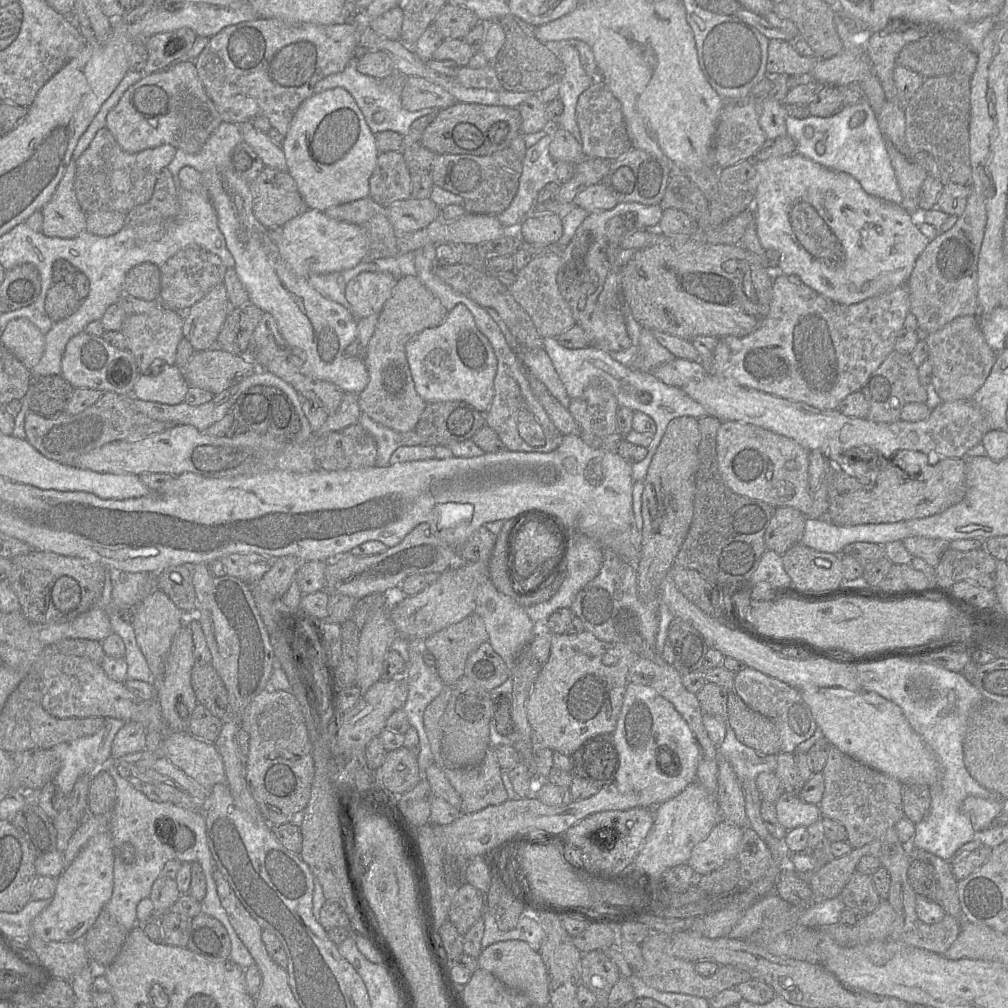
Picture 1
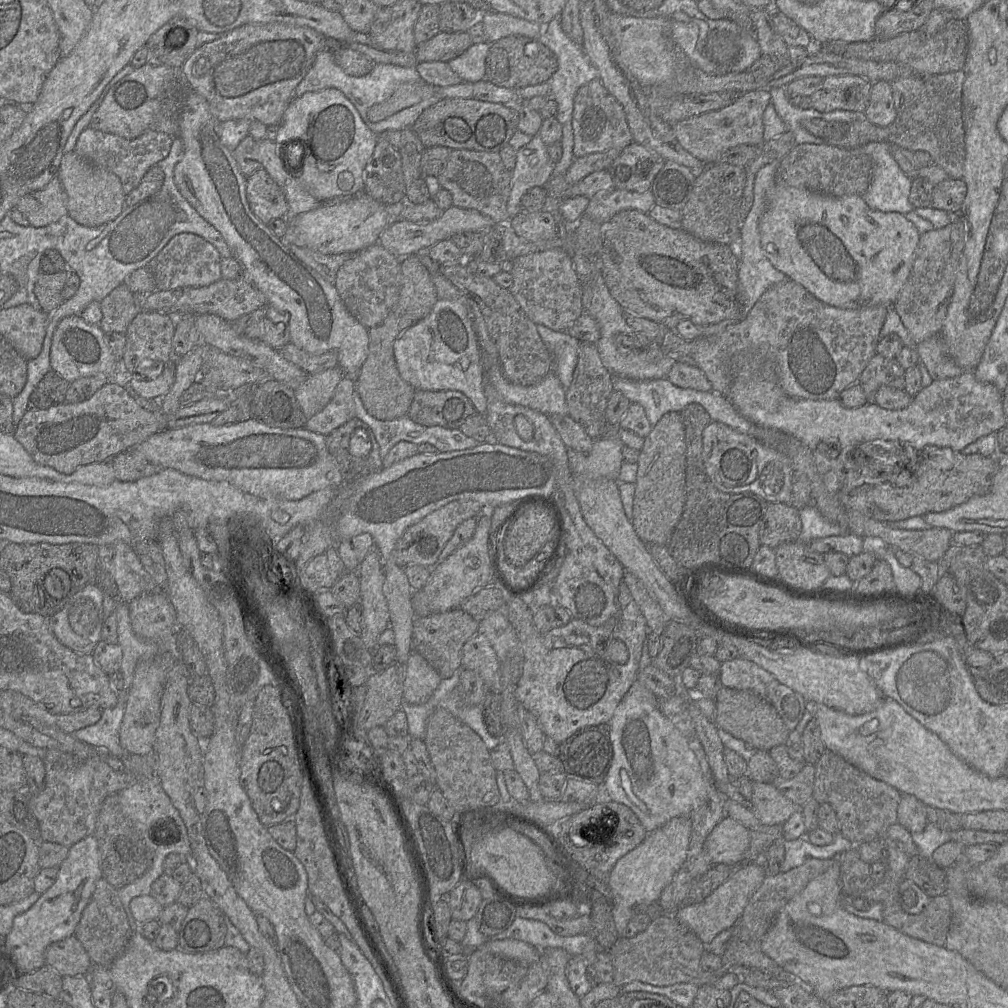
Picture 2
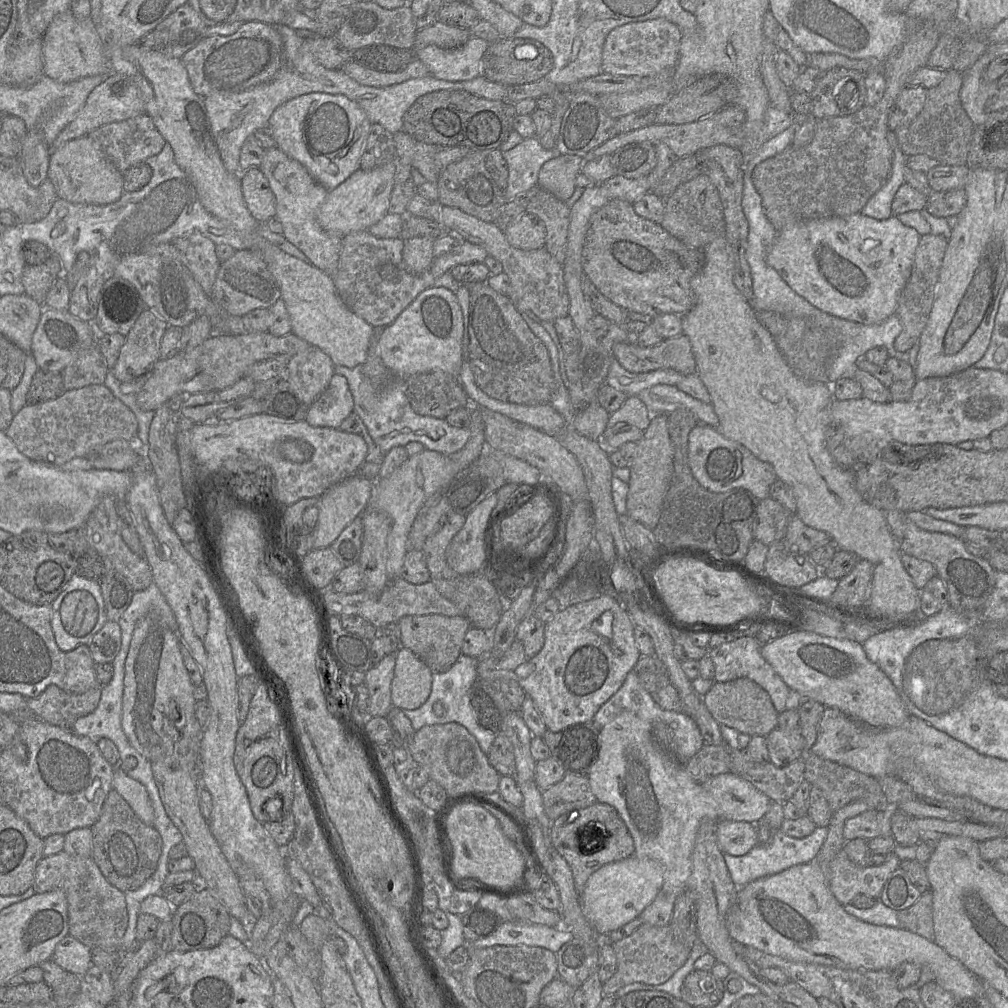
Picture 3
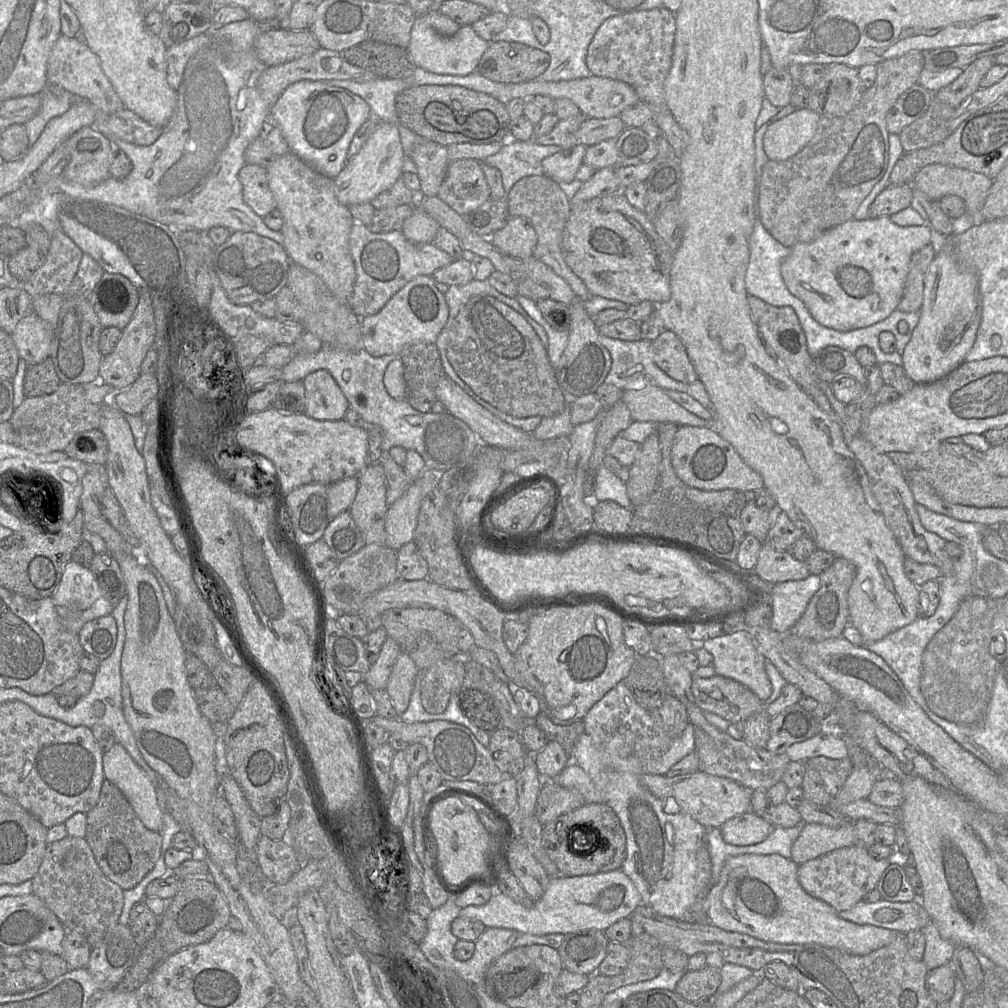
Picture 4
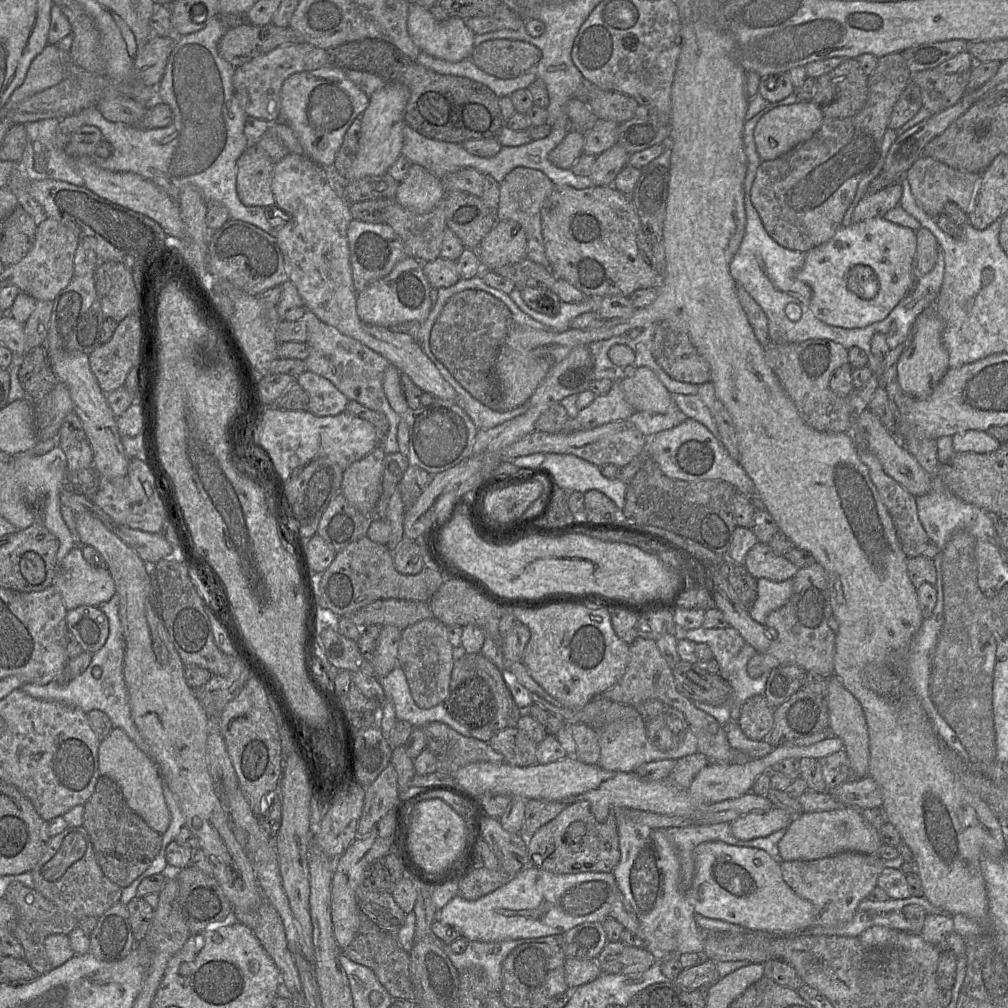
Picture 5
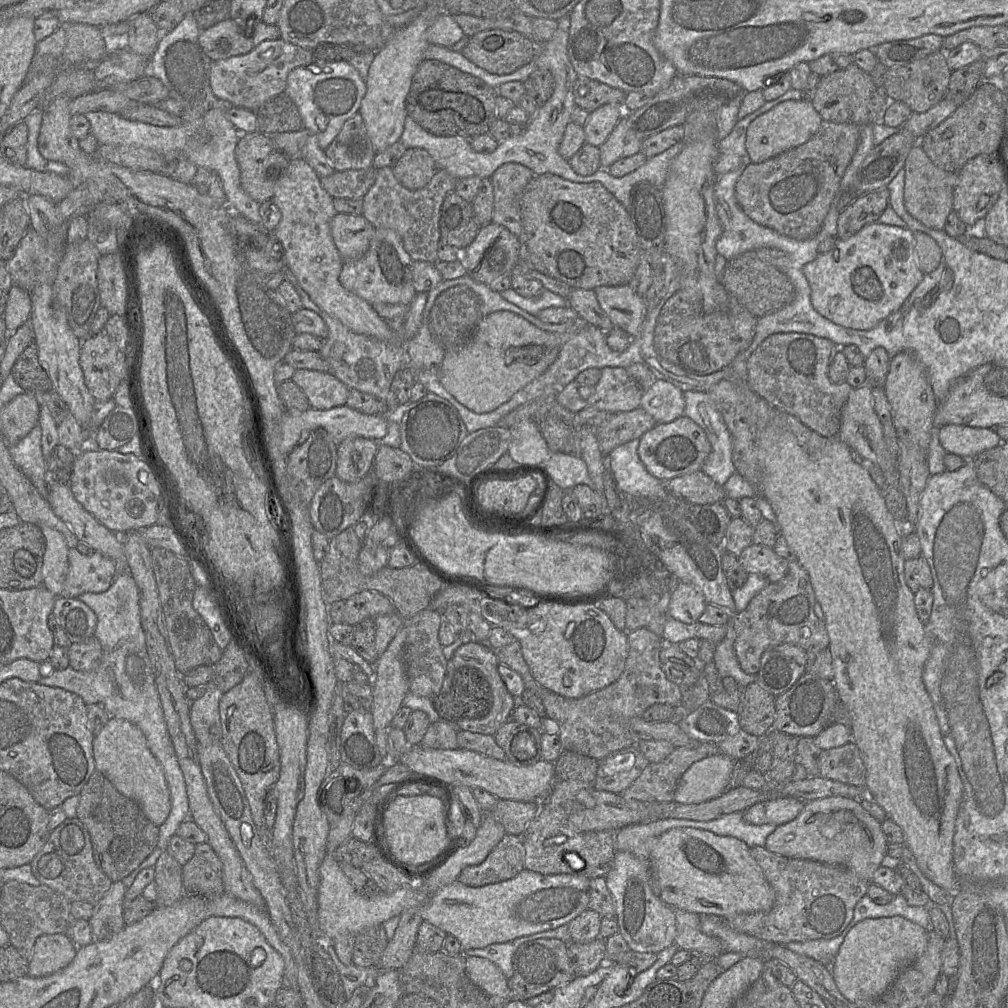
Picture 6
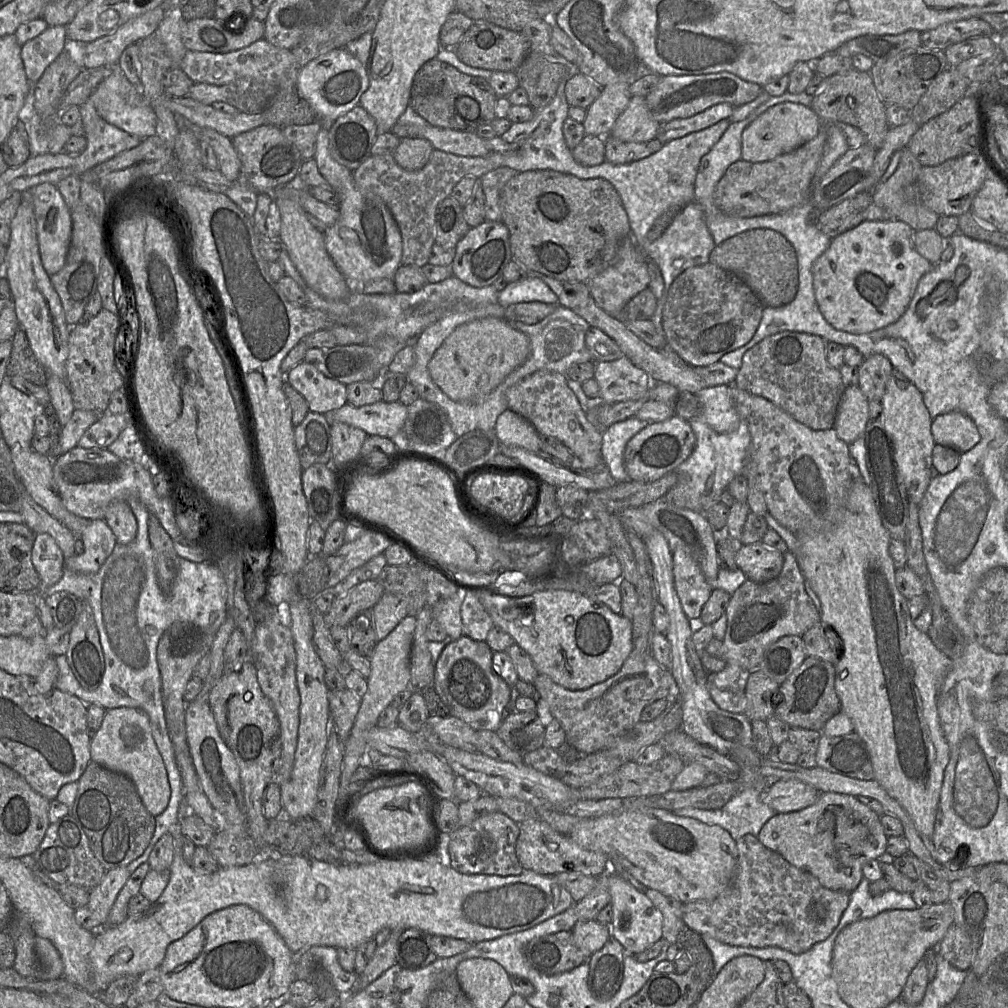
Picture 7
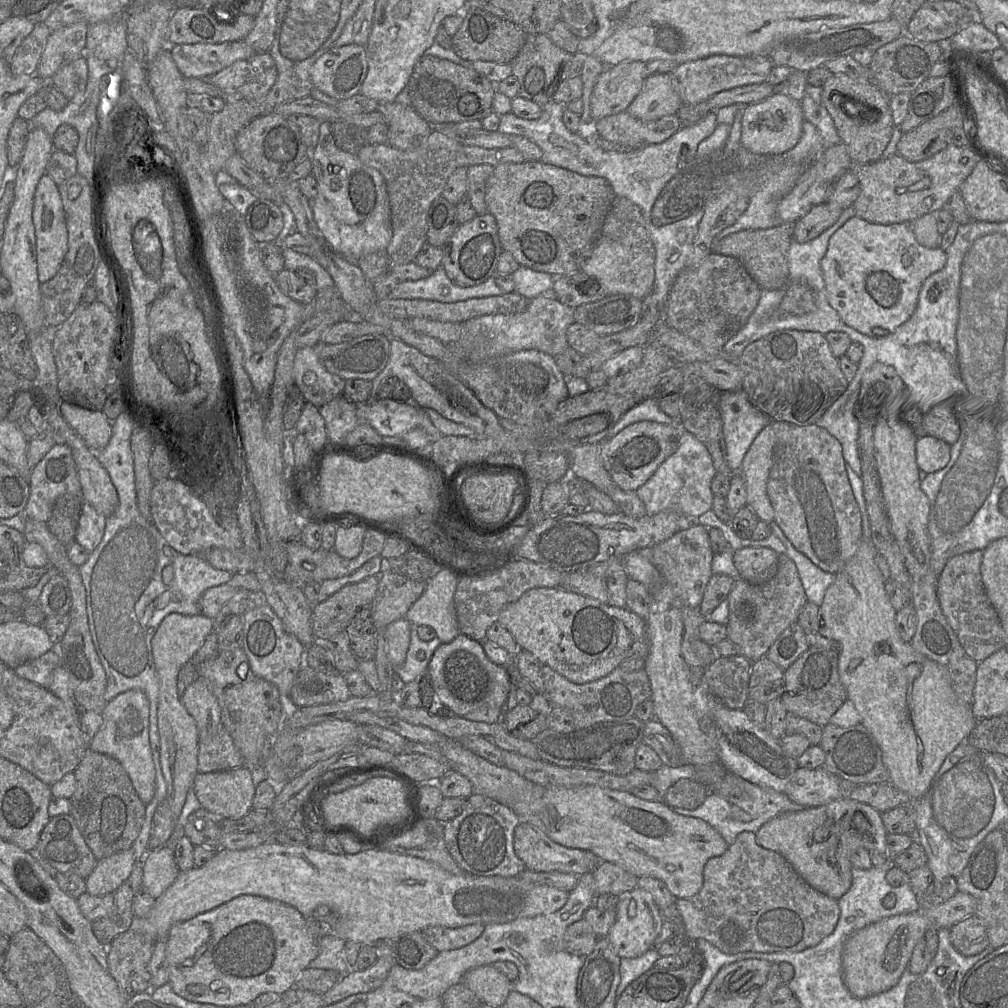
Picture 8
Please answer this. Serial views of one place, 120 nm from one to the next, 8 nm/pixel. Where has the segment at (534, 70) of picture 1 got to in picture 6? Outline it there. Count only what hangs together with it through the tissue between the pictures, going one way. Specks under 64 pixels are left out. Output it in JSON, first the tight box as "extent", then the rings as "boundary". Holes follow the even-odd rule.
{"extent":[461,29,538,75],"boundary":[[[490,29],[472,35],[461,53],[489,73],[506,75],[533,61],[538,47],[519,32]]]}

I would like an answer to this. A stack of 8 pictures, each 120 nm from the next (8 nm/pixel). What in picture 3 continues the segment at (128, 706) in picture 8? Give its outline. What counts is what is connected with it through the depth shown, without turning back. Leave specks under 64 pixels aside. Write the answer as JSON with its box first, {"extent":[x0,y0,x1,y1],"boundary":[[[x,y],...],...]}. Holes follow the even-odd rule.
{"extent":[112,766,153,825],"boundary":[[[117,766],[114,767],[112,786],[144,824],[153,825],[153,808],[148,793],[141,783],[129,777]]]}

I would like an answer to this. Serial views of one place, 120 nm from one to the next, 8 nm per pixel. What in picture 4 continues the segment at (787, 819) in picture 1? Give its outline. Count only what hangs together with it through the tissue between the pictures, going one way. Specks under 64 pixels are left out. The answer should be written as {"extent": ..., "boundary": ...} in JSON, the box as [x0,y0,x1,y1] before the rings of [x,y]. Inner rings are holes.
{"extent":[643,771,752,828],"boundary":[[[696,771],[684,775],[643,773],[643,785],[664,802],[667,813],[685,813],[706,828],[719,828],[729,819],[751,811],[752,791],[738,782],[721,776]]]}

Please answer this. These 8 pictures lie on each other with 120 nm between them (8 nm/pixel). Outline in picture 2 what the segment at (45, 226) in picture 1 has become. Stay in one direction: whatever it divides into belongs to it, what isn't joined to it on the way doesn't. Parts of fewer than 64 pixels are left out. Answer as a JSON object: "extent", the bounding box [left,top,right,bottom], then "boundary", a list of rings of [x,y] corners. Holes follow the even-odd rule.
{"extent":[15,176,68,228],"boundary":[[[56,176],[43,189],[21,197],[15,209],[35,228],[47,226],[68,215],[66,195]]]}

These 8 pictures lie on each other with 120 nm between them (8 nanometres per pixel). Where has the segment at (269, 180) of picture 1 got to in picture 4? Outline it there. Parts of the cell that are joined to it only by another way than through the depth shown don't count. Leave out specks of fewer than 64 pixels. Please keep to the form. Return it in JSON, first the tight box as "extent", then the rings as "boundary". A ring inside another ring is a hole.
{"extent":[239,163,276,218],"boundary":[[[245,163],[239,171],[244,202],[258,216],[264,218],[276,208],[276,200],[269,188],[266,167]]]}

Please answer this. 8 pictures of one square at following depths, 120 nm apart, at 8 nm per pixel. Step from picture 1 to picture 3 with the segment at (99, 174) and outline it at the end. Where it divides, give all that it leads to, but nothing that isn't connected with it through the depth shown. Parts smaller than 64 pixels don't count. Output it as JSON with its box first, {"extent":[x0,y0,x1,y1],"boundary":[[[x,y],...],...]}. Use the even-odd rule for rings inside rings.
{"extent":[87,114,166,173],"boundary":[[[146,114],[101,126],[87,135],[97,141],[106,157],[121,173],[159,154],[166,143]]]}

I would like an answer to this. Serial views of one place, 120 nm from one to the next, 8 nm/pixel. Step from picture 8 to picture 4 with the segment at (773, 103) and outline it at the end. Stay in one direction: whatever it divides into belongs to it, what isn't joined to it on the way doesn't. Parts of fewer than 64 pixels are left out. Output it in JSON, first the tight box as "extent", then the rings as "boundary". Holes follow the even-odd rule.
{"extent":[763,108,821,161],"boundary":[[[809,108],[795,109],[783,118],[769,121],[763,148],[770,161],[786,160],[813,138],[821,116]]]}

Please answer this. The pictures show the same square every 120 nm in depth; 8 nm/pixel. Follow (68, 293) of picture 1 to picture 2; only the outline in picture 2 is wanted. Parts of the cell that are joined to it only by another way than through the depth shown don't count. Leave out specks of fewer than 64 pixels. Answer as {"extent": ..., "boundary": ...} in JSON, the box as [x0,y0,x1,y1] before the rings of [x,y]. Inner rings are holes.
{"extent":[34,270,67,312],"boundary":[[[67,270],[53,274],[40,272],[34,286],[34,293],[43,312],[52,312],[64,302],[62,291],[67,278]]]}

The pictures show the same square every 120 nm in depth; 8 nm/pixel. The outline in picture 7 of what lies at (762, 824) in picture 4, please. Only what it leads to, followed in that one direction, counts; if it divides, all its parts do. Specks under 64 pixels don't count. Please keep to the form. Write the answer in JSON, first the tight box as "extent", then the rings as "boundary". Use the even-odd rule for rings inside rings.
{"extent":[763,779,820,813],"boundary":[[[795,779],[773,780],[763,793],[763,801],[777,812],[790,813],[813,805],[820,792]]]}

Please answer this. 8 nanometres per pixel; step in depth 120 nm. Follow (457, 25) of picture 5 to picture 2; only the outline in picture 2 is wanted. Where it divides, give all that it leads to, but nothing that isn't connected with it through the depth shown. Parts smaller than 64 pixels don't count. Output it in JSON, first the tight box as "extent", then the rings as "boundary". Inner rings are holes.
{"extent":[449,44,490,83],"boundary":[[[472,44],[463,54],[449,60],[450,68],[463,80],[475,83],[485,78],[485,61],[490,44]]]}

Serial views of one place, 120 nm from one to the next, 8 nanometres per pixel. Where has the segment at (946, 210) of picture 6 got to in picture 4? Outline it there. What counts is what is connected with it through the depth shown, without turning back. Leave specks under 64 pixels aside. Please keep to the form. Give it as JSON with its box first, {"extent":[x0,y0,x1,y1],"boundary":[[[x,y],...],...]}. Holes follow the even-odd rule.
{"extent":[912,164,992,222],"boundary":[[[930,164],[919,170],[912,179],[912,186],[924,193],[929,199],[939,201],[947,195],[956,195],[963,199],[966,213],[972,215],[976,222],[982,222],[981,211],[992,184],[991,178],[984,174],[942,164]]]}

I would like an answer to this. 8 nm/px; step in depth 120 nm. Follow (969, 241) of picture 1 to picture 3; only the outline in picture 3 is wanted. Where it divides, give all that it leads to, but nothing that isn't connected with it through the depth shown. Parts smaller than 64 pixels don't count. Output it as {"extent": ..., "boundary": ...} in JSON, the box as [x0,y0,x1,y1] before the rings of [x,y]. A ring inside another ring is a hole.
{"extent":[894,233,948,352],"boundary":[[[929,233],[922,235],[920,238],[914,256],[910,278],[899,297],[895,311],[902,324],[902,332],[894,341],[894,348],[897,351],[906,352],[914,344],[918,343],[919,337],[927,324],[934,302],[935,285],[939,278],[947,245],[948,239],[942,235]]]}

